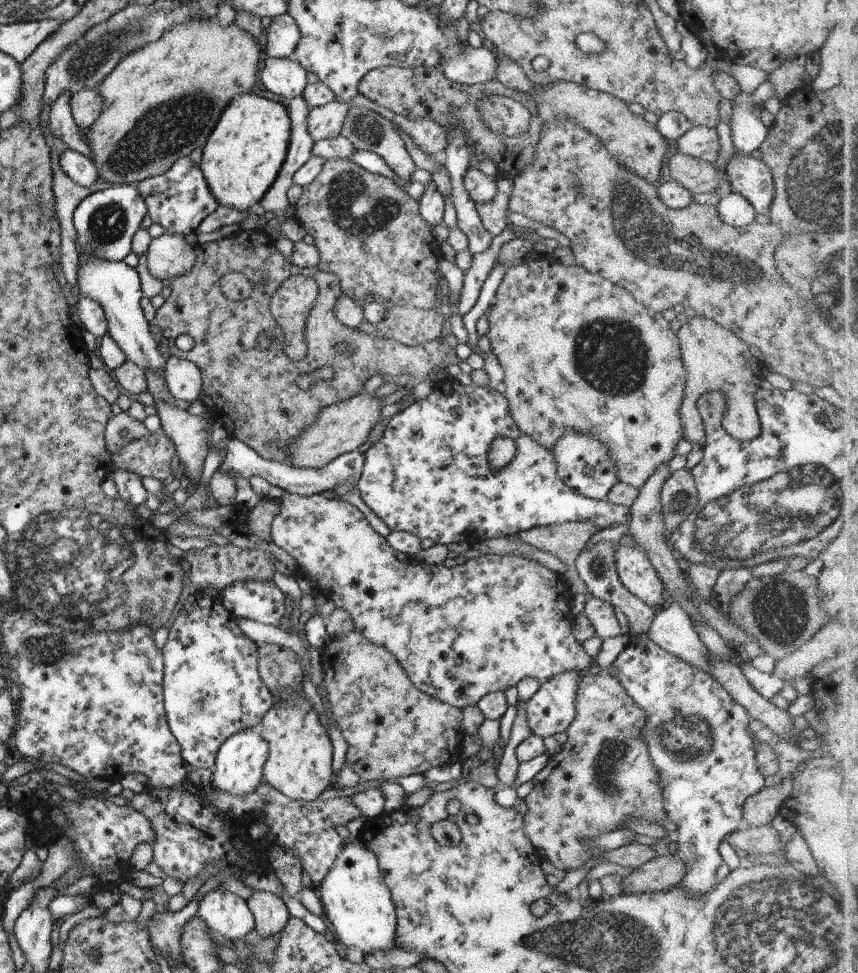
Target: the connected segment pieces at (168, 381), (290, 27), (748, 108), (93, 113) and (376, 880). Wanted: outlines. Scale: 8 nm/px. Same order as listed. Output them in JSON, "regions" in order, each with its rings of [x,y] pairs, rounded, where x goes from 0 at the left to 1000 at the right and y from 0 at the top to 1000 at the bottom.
{"regions":[[[[198,365],[192,372],[190,388],[196,405],[202,410],[223,415],[234,405],[234,384],[227,374],[218,370]]],[[[328,14],[328,16],[316,17],[316,25],[309,31],[309,53],[316,60],[332,60],[344,51],[348,43],[348,33],[344,23],[337,14]]],[[[889,83],[887,88],[878,95],[864,95],[852,104],[852,119],[850,133],[852,147],[854,148],[854,161],[871,161],[876,155],[883,153],[892,145],[894,133],[886,125],[885,116],[879,115],[887,101],[899,101],[903,98],[901,88]]],[[[118,83],[113,84],[108,91],[97,90],[97,92],[87,95],[80,101],[84,123],[97,137],[115,121],[115,117],[120,113],[120,101],[115,99],[114,95],[117,86]]],[[[411,861],[400,866],[386,894],[372,909],[372,925],[376,933],[376,943],[388,952],[387,965],[403,973],[413,973],[432,980],[437,976],[456,976],[460,972],[462,940],[451,911],[442,898],[435,876],[425,874],[421,864]]]]}

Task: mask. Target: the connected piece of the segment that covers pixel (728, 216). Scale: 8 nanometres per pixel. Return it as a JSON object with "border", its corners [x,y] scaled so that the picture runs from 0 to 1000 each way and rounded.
{"border":[[[851,197],[844,203],[838,205],[834,213],[838,226],[857,234],[879,228],[878,225],[881,222],[875,210],[859,197]]]}

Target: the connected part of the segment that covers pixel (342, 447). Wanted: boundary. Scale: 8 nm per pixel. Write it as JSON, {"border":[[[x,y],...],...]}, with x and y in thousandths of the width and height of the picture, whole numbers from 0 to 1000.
{"border":[[[422,401],[416,406],[388,416],[378,418],[367,434],[353,442],[348,450],[344,450],[344,454],[339,456],[339,460],[334,460],[334,465],[339,465],[339,475],[345,481],[365,481],[372,482],[394,471],[397,467],[410,465],[425,455],[430,444],[444,429],[444,418],[442,412],[445,409],[434,407],[435,403]]]}

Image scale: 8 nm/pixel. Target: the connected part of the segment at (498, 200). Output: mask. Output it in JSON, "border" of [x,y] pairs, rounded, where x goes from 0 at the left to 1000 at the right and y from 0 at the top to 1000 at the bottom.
{"border":[[[578,184],[578,200],[568,209],[552,209],[561,230],[572,244],[579,243],[590,234],[589,222],[598,193],[598,184]]]}

